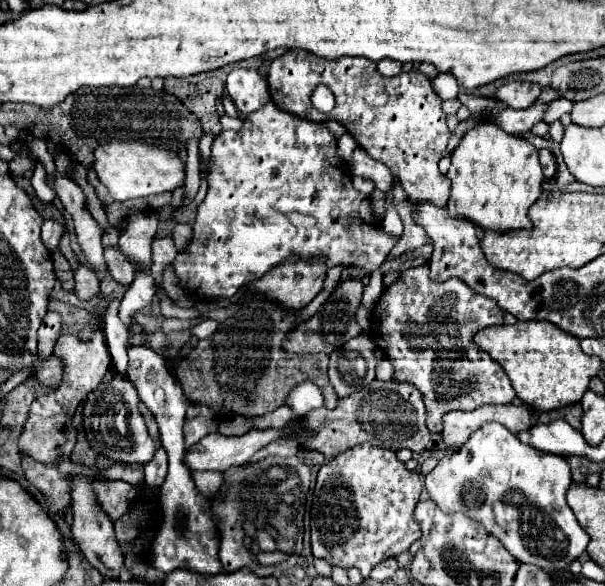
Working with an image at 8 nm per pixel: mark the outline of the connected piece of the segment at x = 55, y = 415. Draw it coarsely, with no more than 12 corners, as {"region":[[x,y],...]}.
{"region":[[101,329],[61,335],[63,383],[35,397],[19,455],[51,467],[71,457],[73,415],[111,355]]}

